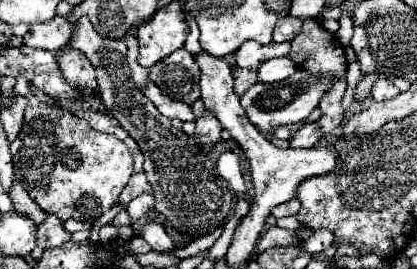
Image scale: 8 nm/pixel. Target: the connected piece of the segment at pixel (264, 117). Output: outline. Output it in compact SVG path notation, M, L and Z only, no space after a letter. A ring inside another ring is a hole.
M298 69L292 77L280 81L280 83L274 83L274 85L256 83L256 85L252 85L240 97L240 103L242 103L250 123L266 133L266 131L272 131L274 127L292 125L292 123L300 123L302 119L306 119L316 109L320 97L324 95L324 91L328 91L328 87L330 87L330 81L326 75L322 75L322 77L308 75L308 71Z

